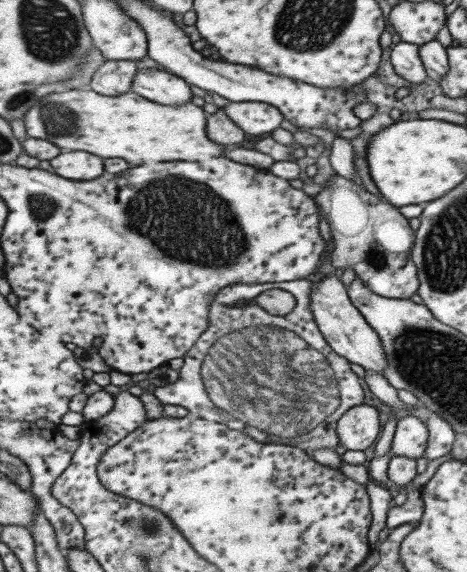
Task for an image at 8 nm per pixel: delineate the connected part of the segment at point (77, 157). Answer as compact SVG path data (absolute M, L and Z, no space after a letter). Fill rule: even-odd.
M66 152L49 160L50 172L75 181L89 181L102 174L102 160L86 152Z

